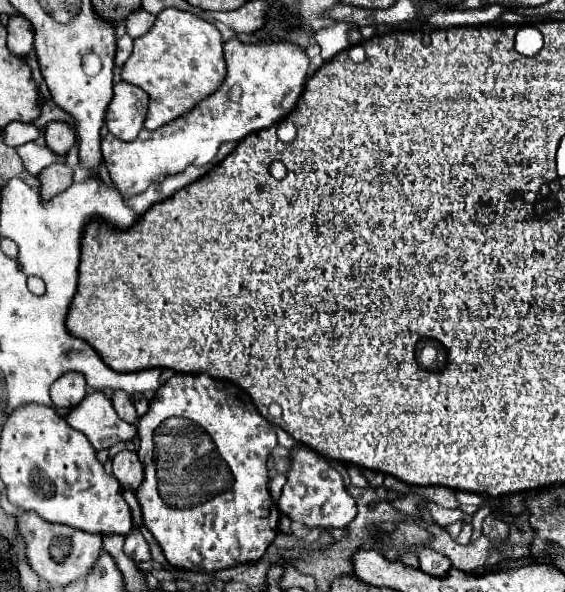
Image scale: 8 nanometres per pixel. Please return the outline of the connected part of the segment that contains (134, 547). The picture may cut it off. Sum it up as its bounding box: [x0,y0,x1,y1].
[123,529,151,563]

